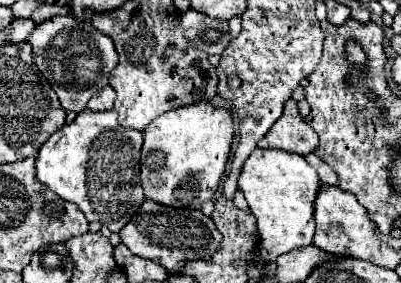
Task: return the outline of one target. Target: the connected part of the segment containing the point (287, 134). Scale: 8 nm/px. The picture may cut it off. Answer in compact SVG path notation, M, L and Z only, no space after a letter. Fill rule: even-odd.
M289 100L285 104L283 116L271 126L271 130L261 138L257 146L309 154L309 152L315 152L317 144L319 144L319 138L315 130L311 130L311 126L299 116L295 100Z

